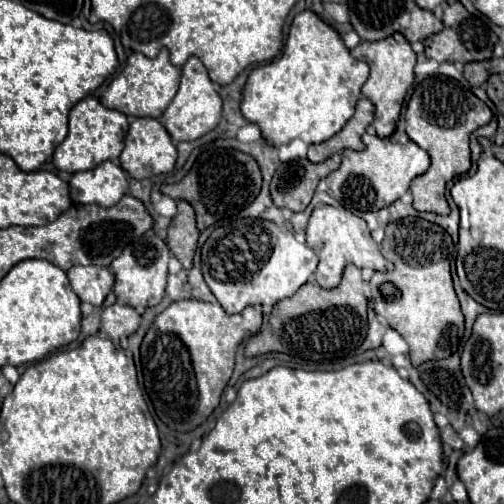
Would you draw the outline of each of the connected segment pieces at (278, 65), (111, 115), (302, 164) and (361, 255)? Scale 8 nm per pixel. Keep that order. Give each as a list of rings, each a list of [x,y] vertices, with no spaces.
[[[303,10],[295,16],[283,54],[265,66],[257,66],[243,88],[241,114],[259,126],[271,146],[301,138],[319,144],[337,134],[355,112],[361,86],[369,78],[369,66],[355,60],[335,28],[327,26],[315,12]]]
[[[93,96],[83,98],[69,112],[69,134],[53,152],[55,168],[61,172],[75,174],[81,170],[91,170],[105,160],[117,160],[119,152],[123,150],[123,140],[127,136],[127,128],[129,128],[129,120],[125,114],[105,108]]]
[[[307,158],[283,164],[271,182],[271,198],[275,206],[301,212],[313,198],[313,192],[321,178],[337,168],[333,158],[313,164]]]
[[[317,206],[311,212],[307,224],[307,244],[319,256],[319,266],[315,270],[317,284],[321,288],[335,288],[341,280],[341,274],[347,264],[355,264],[357,268],[371,268],[371,270],[387,270],[387,260],[383,258],[379,244],[373,242],[369,228],[363,218],[355,216],[347,208],[335,206]]]

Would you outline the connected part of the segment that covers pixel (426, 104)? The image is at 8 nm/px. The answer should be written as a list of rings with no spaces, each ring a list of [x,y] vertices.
[[[429,76],[415,86],[404,115],[407,120],[406,133],[415,144],[427,150],[431,158],[429,170],[411,182],[415,210],[449,214],[449,204],[445,200],[445,184],[471,168],[469,136],[479,126],[485,126],[491,116],[491,108],[453,78]]]

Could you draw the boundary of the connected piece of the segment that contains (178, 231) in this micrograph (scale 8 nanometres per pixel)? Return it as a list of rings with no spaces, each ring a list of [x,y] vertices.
[[[179,200],[177,208],[179,208],[177,216],[169,224],[167,246],[173,252],[173,256],[183,264],[183,268],[189,270],[193,264],[199,230],[195,226],[195,212],[193,212],[191,204],[185,200]]]

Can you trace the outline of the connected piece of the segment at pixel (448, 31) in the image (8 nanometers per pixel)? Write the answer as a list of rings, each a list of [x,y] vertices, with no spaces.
[[[451,2],[443,14],[445,28],[437,34],[431,34],[425,40],[425,56],[437,62],[475,62],[475,60],[489,60],[493,54],[493,46],[497,44],[497,34],[489,28],[489,22],[477,18],[465,10],[461,2]]]

